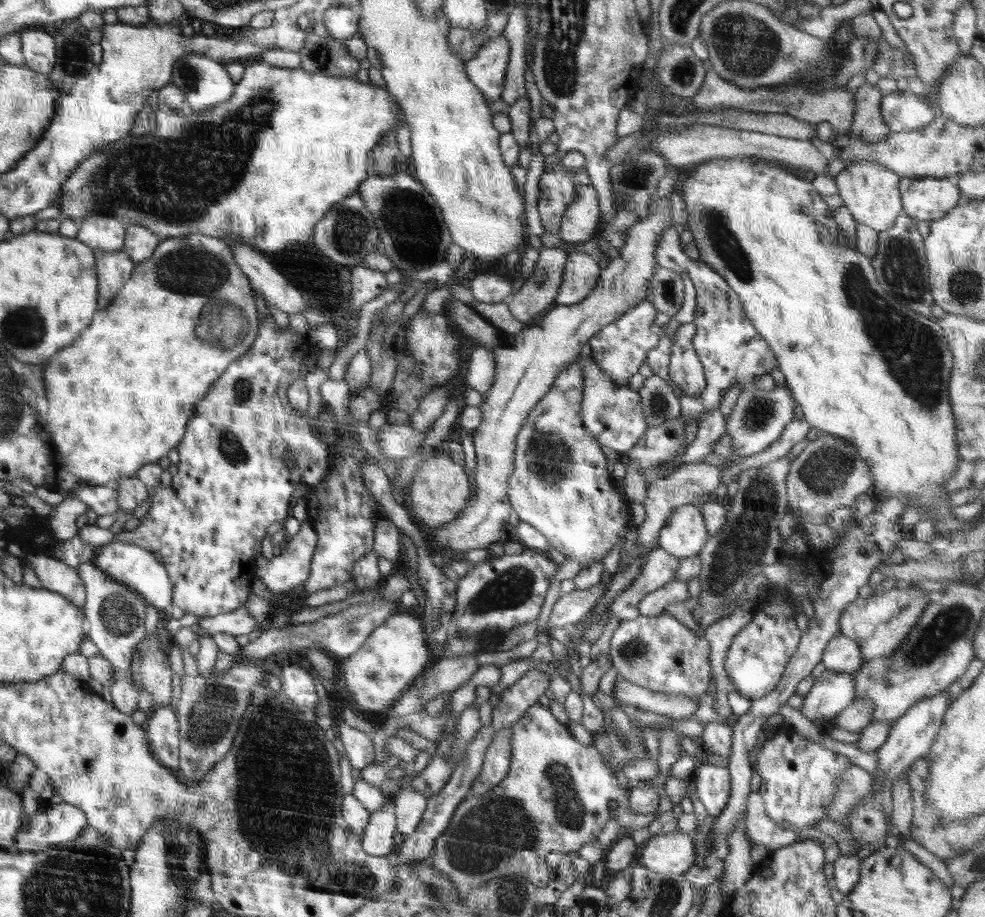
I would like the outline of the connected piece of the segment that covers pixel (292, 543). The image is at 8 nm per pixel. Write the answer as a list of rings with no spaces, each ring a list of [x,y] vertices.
[[[304,522],[301,524],[300,531],[287,539],[286,549],[283,549],[279,555],[274,556],[271,560],[261,561],[260,558],[256,559],[257,567],[255,568],[254,576],[257,576],[271,592],[271,596],[269,596],[268,600],[279,600],[278,606],[281,608],[280,598],[282,598],[288,590],[292,590],[308,580],[308,576],[310,576],[312,572],[311,563],[316,545],[317,534],[315,530],[309,522]]]

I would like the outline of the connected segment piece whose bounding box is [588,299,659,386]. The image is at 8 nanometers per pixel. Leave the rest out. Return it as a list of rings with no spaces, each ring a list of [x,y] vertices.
[[[644,299],[640,304],[624,313],[617,321],[607,324],[589,340],[588,347],[597,367],[618,386],[628,386],[631,376],[646,362],[649,350],[658,344],[659,336],[650,331],[656,318],[656,307]]]

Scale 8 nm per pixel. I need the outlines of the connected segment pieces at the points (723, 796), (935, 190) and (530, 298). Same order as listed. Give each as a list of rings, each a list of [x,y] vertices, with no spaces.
[[[703,764],[695,769],[690,780],[692,791],[708,814],[718,816],[724,810],[731,791],[731,776],[727,767]]]
[[[901,177],[903,212],[916,221],[942,218],[959,203],[960,189],[954,182],[950,177]]]
[[[556,247],[541,249],[531,276],[508,300],[510,312],[516,320],[530,322],[556,304],[569,252]]]

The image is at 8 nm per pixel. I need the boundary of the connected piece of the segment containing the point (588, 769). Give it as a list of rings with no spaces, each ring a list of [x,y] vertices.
[[[539,703],[532,706],[522,718],[511,727],[513,730],[513,736],[511,736],[512,759],[506,778],[503,778],[494,786],[494,788],[491,788],[490,794],[467,795],[454,811],[448,828],[444,830],[442,836],[439,836],[435,840],[433,853],[428,858],[429,865],[437,868],[437,871],[441,872],[446,878],[449,878],[449,881],[457,888],[478,888],[487,882],[490,882],[490,880],[494,880],[494,878],[508,875],[521,875],[535,887],[546,886],[550,877],[546,855],[550,854],[550,852],[556,851],[567,854],[568,852],[580,850],[580,848],[588,842],[596,842],[598,835],[602,832],[602,829],[607,825],[607,822],[610,819],[616,819],[621,827],[630,826],[633,829],[638,830],[645,826],[649,826],[649,824],[658,816],[655,812],[652,812],[649,816],[636,814],[629,805],[629,792],[620,786],[613,770],[605,765],[605,762],[601,757],[601,752],[594,745],[586,746],[576,741],[574,737],[572,737],[572,733],[570,733],[567,725],[557,721],[548,707],[544,707]]]

